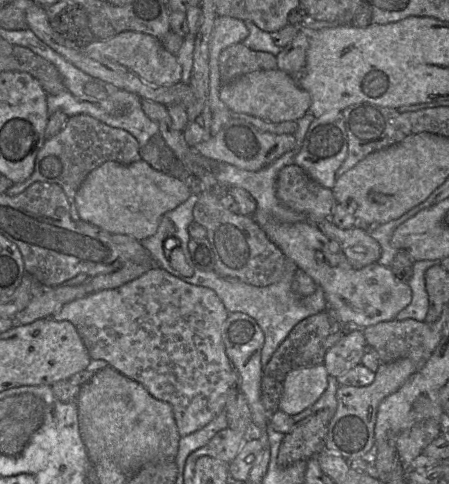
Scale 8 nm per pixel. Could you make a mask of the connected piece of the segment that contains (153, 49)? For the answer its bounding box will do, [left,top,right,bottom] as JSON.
[80,31,182,86]

